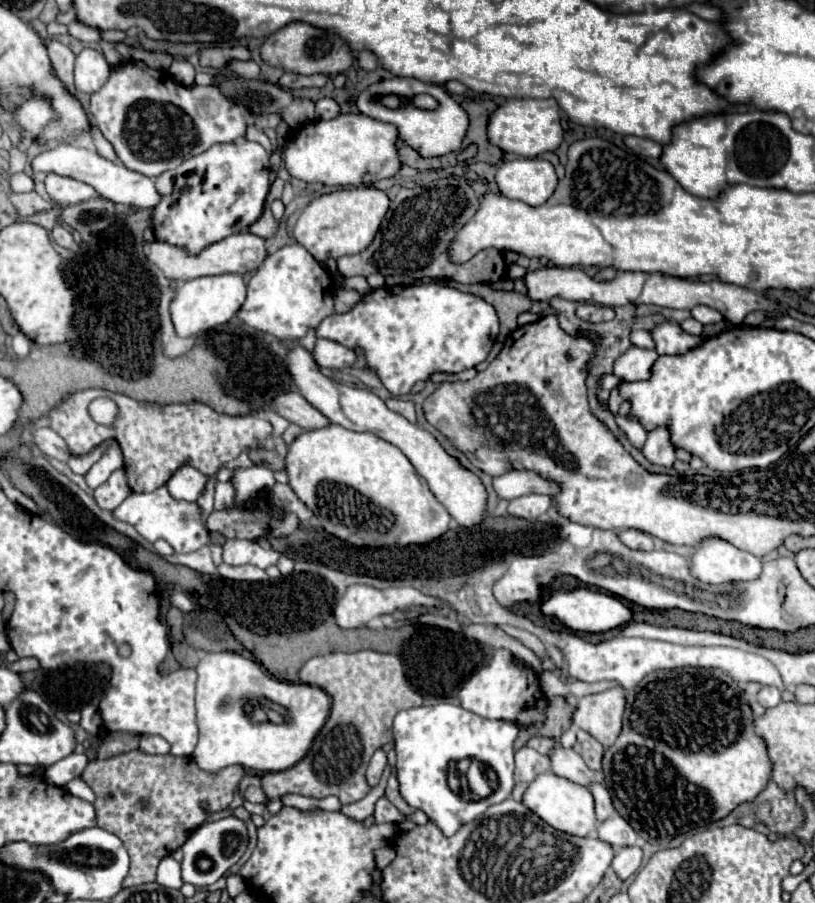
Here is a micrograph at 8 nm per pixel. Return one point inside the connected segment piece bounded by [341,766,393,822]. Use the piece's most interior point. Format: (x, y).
(358, 811)

